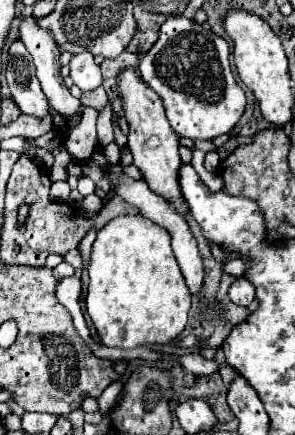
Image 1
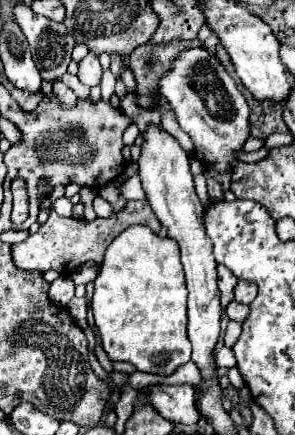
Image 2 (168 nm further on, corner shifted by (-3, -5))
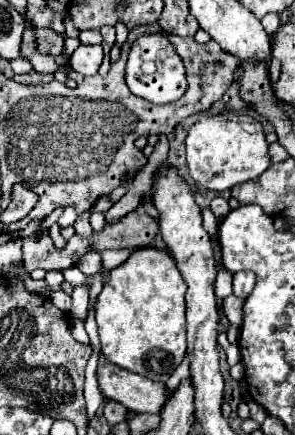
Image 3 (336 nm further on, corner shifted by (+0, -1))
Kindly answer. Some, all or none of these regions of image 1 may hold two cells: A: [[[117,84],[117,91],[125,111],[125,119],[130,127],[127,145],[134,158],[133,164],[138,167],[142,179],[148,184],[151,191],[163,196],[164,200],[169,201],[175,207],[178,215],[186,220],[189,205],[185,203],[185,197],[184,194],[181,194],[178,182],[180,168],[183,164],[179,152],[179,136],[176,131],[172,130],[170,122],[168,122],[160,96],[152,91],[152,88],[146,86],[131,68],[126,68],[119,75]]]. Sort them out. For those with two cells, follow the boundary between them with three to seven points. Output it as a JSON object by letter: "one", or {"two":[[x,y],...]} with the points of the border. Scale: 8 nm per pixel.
{"A":"one"}

